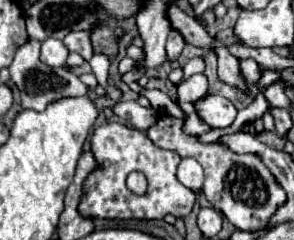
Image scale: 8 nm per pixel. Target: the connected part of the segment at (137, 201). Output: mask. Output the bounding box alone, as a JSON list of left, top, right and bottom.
[78,123,194,219]

